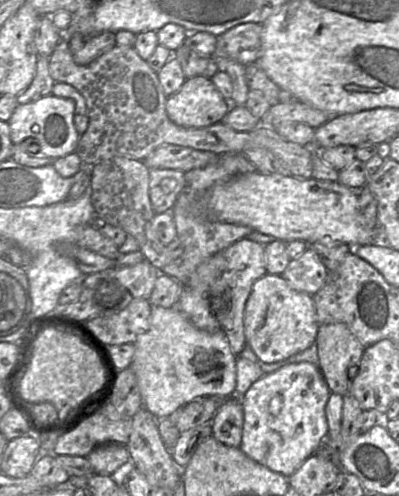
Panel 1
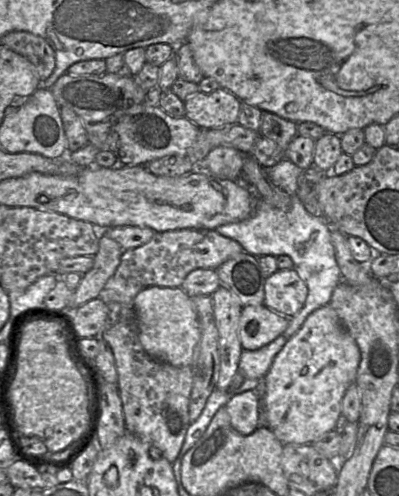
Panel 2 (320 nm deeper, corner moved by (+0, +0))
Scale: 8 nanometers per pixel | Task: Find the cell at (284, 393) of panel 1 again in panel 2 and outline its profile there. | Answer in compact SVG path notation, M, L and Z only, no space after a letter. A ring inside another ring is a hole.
M329 305L313 311L275 356L263 378L267 427L283 444L310 444L336 429L346 390L356 383L359 347Z

